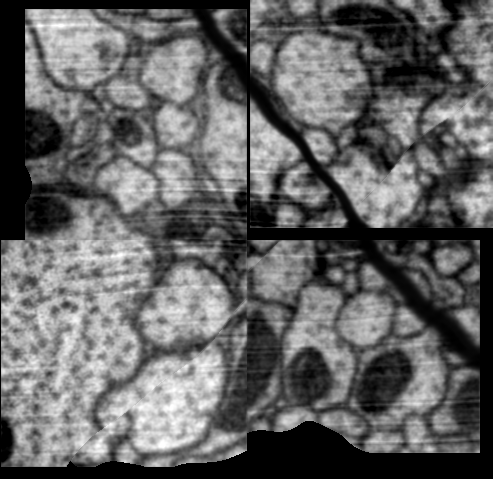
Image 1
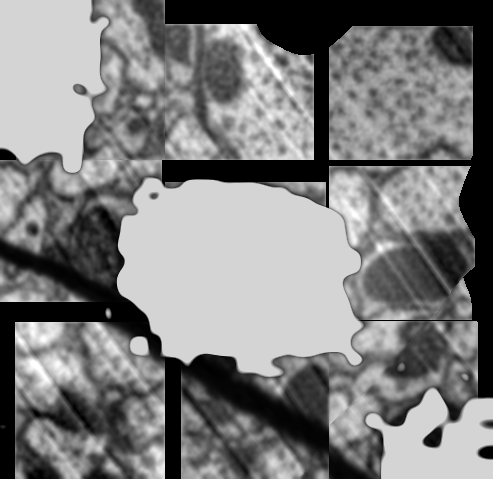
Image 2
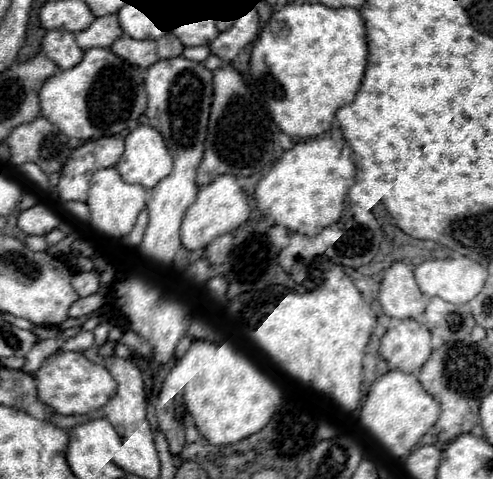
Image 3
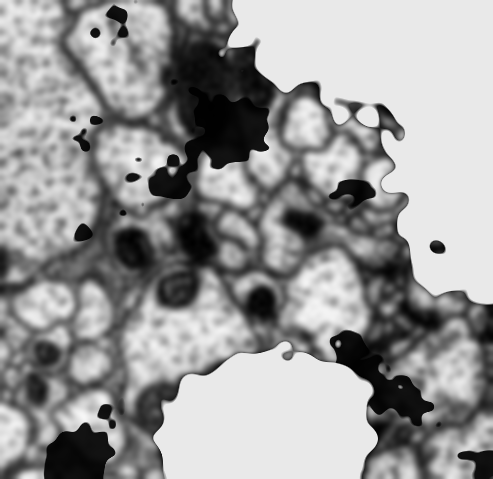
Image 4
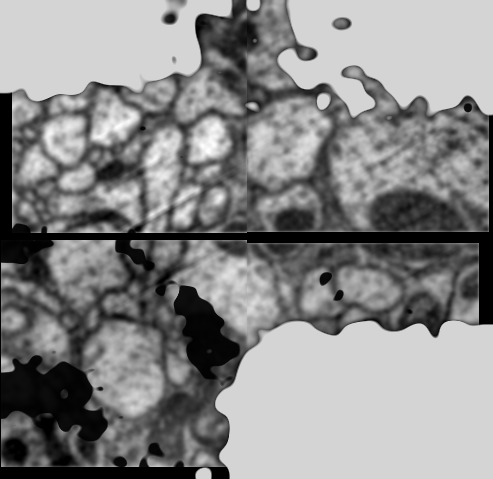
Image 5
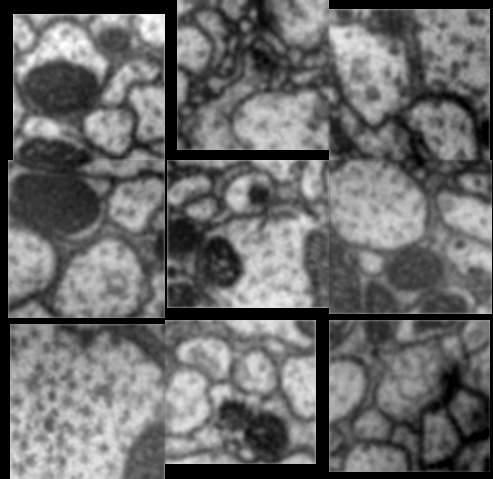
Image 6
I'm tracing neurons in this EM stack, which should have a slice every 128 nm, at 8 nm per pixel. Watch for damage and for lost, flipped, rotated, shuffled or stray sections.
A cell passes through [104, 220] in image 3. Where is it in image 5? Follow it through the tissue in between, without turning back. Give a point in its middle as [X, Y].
[113, 123]

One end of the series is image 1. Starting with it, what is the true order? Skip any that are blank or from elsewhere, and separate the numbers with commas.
1, 2, 4, 6, 3, 5

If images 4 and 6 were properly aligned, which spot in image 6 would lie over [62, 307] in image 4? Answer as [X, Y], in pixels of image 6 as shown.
[190, 384]

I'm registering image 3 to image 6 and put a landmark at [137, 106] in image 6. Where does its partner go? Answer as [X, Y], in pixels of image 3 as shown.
[115, 179]

